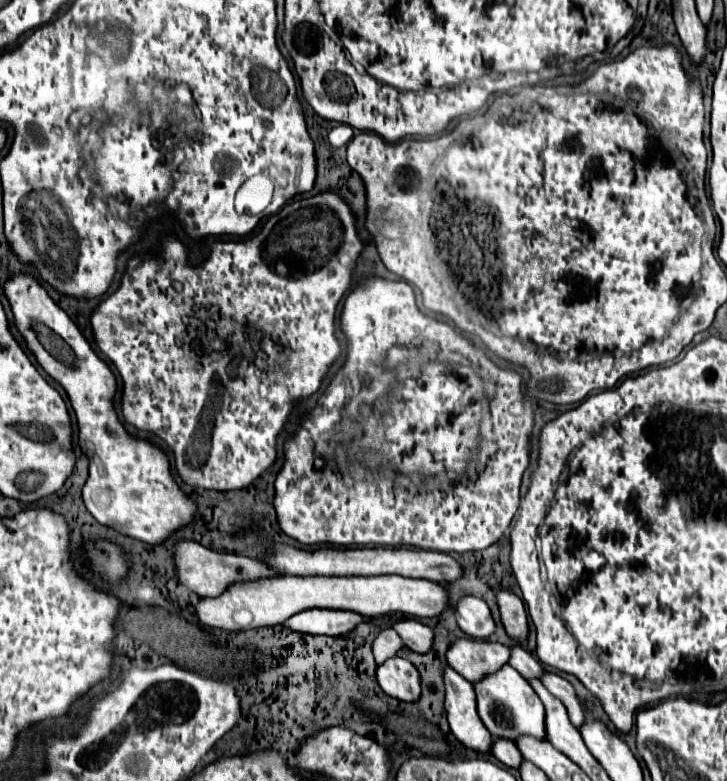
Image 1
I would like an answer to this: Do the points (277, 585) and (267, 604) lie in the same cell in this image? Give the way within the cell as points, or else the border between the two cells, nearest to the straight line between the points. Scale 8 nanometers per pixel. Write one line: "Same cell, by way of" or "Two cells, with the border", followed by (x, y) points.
Same cell, by way of (268, 593)

